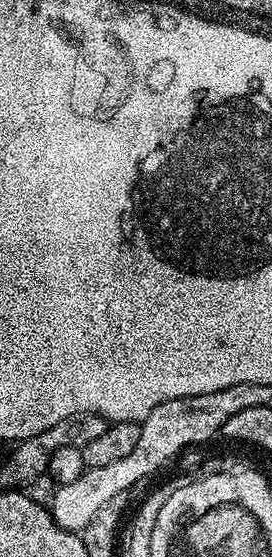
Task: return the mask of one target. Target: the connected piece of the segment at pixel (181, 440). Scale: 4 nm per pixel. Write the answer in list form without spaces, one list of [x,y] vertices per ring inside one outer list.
[[[165,400],[165,404],[157,404],[149,416],[140,425],[141,437],[129,456],[117,460],[114,464],[105,464],[105,468],[88,468],[84,470],[73,484],[58,487],[49,501],[49,509],[53,520],[61,528],[72,532],[81,532],[101,512],[101,507],[118,494],[127,494],[130,486],[138,484],[142,478],[150,476],[154,470],[159,470],[170,458],[175,458],[181,452],[187,452],[192,446],[187,442],[187,402]]]

